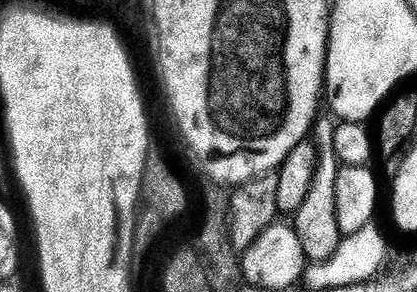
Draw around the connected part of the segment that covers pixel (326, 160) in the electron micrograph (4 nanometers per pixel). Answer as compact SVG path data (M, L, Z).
M319 117L313 125L312 142L317 153L314 182L302 209L294 218L294 229L298 240L302 243L305 259L311 263L327 261L334 255L342 241L336 212L337 172L340 167L337 154L334 152L336 124L331 117L328 118Z

